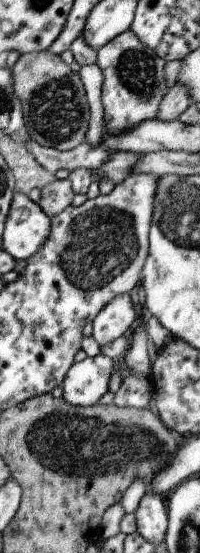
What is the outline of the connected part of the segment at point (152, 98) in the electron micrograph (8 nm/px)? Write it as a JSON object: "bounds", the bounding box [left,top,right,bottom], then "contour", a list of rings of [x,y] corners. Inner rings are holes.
{"bounds":[96,29,166,136],"contour":[[[129,29],[97,49],[96,65],[101,69],[103,123],[110,136],[117,136],[146,120],[154,120],[166,95],[164,61],[146,47]]]}

